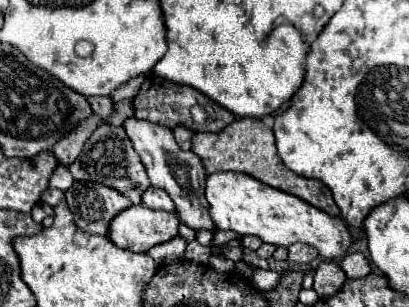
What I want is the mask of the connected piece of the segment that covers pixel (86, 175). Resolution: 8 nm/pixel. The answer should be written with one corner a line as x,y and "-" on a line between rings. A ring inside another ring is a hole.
101,122
95,128
91,138
85,142
79,158
69,168
69,172
71,172
73,180
77,180
77,182
101,182
101,184
117,190
119,194
129,198
131,204
141,204
143,192
151,186
147,182
147,174
143,170
143,164
139,162
139,156
135,154
131,140
125,134
125,128
113,126
107,122

